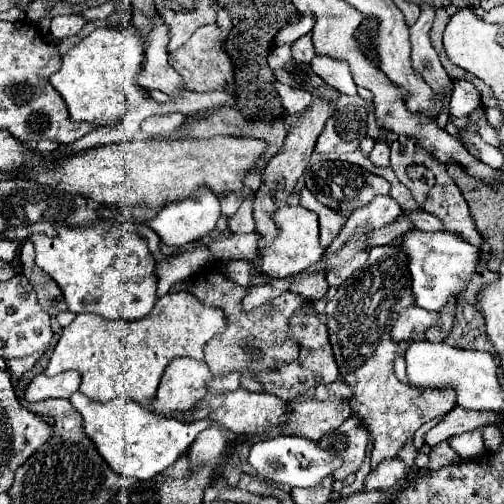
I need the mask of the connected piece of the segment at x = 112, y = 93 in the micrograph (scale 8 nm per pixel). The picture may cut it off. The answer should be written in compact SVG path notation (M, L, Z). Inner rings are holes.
M104 26L104 28L96 28L94 32L90 32L76 46L72 46L66 56L62 56L62 66L58 72L54 72L50 76L50 84L64 98L64 102L68 106L68 114L72 120L94 122L100 126L112 126L112 124L118 124L132 106L136 106L138 102L148 98L146 90L142 86L138 86L138 82L136 82L136 76L140 72L142 62L144 62L144 46L142 46L140 32L137 29L118 30L118 28Z

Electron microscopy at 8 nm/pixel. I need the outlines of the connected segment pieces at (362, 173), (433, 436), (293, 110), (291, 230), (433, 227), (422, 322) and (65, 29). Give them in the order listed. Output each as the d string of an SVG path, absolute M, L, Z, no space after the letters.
M316 162L306 170L306 188L316 196L316 200L336 212L352 212L360 206L366 206L374 196L378 194L388 194L390 184L380 178L370 174L368 170L348 164L348 162Z
M454 406L454 410L450 410L426 436L426 444L428 446L436 446L456 434L464 434L464 432L472 432L480 426L486 424L496 424L502 418L502 414L498 412L476 412L476 410L464 410L462 406Z
M276 82L274 86L276 86L278 94L282 96L282 104L284 104L284 108L286 108L288 114L300 114L312 102L312 94L306 92L306 90L292 88L292 86L286 86L286 84L280 84L280 82Z
M282 206L272 216L278 232L276 238L264 246L258 248L258 264L256 268L262 270L262 274L268 274L272 278L286 278L292 274L302 272L310 264L322 260L324 248L320 248L318 242L318 218L314 212L302 208L302 206Z
M404 210L404 214L412 222L412 226L418 228L418 230L430 230L430 232L444 230L442 224L432 214L428 214L424 210Z
M410 306L398 316L398 320L390 332L392 340L394 342L410 340L414 334L420 334L428 326L432 326L432 322L436 322L436 318L438 318L438 314L434 314L434 312L428 312L418 306Z
M56 16L52 18L52 24L50 24L50 36L54 40L62 40L62 38L68 38L72 34L78 34L78 30L86 24L86 20L82 16Z

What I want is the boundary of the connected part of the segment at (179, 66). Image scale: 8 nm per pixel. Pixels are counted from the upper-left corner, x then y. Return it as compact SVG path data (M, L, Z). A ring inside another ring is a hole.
M204 26L204 28L198 28L184 46L170 52L170 64L182 76L184 80L182 84L186 90L192 90L192 92L222 90L226 84L232 82L232 62L230 62L230 56L216 46L218 36L220 36L218 26Z

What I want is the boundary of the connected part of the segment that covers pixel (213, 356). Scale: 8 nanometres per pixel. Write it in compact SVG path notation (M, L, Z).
M218 264L204 266L196 276L186 280L186 290L196 294L204 304L216 306L224 310L226 328L218 336L214 336L204 348L204 360L214 376L228 376L238 372L240 376L254 376L268 370L276 370L280 364L294 362L300 354L300 344L288 336L290 318L304 308L304 298L300 294L284 292L282 296L254 308L250 312L244 310L242 300L248 294L248 288L232 282Z

